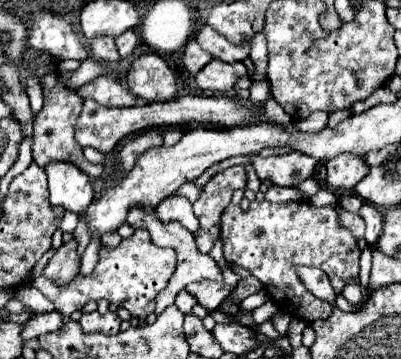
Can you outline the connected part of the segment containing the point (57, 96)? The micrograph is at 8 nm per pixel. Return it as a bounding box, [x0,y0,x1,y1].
[21,54,103,178]

